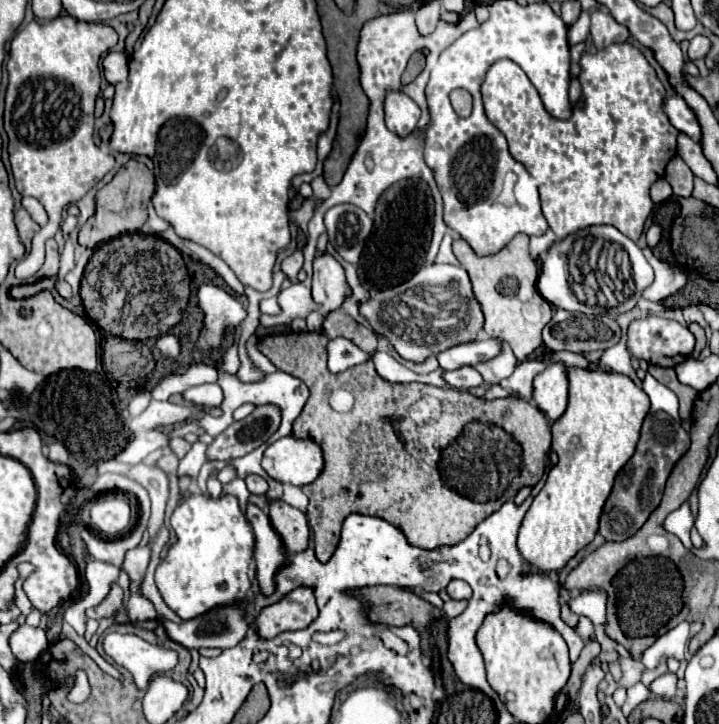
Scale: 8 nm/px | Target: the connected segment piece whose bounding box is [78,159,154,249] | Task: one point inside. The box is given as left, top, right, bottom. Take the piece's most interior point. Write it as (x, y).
(121, 206)

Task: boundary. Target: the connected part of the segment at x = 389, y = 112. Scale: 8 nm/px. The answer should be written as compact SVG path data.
M390 91L386 95L384 111L386 127L400 137L410 135L420 119L420 107L404 91Z

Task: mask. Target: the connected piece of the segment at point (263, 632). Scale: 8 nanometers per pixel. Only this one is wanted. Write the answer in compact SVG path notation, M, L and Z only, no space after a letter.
M306 587L294 589L280 603L274 603L258 615L258 635L264 639L272 639L278 633L304 629L318 615L314 591Z

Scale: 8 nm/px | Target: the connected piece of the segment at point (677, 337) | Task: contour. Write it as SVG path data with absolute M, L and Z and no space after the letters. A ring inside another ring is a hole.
M646 315L642 319L636 319L628 325L628 341L626 341L628 353L636 359L644 359L648 365L658 367L676 367L678 363L686 361L694 349L694 335L688 331L688 327L680 325L678 321Z

